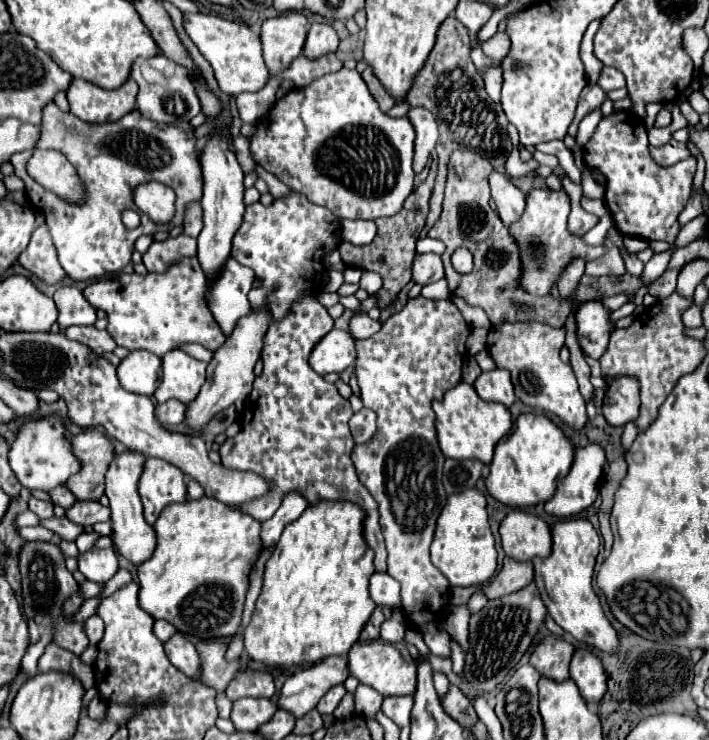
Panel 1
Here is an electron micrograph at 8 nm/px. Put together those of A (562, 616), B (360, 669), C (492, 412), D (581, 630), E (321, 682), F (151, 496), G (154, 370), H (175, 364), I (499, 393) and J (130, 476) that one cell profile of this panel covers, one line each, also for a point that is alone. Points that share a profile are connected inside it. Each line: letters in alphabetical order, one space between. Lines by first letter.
A D
B
C
E
F
G
H
I
J

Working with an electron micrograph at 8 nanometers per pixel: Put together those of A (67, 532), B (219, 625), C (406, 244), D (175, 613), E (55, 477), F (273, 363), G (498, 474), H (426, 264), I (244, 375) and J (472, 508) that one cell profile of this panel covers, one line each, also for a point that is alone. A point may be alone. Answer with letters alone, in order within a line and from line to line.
A
B D
C
E
F
G
H
I
J

